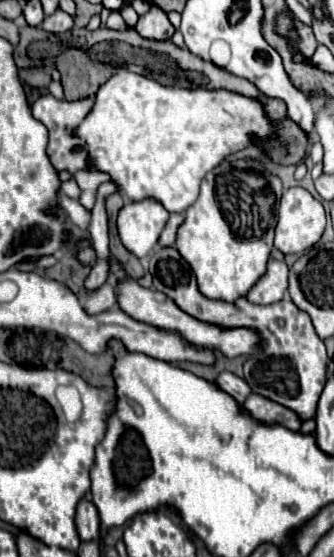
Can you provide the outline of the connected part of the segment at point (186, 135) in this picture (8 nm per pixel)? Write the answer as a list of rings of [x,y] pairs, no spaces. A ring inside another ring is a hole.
[[[120,69],[98,89],[94,99],[94,107],[74,129],[74,135],[84,139],[88,149],[86,169],[108,173],[110,181],[118,187],[118,191],[124,191],[130,201],[150,197],[162,203],[170,213],[182,213],[188,209],[198,197],[202,177],[220,165],[226,155],[248,147],[248,135],[258,139],[274,137],[274,129],[270,129],[270,121],[266,121],[266,113],[262,113],[262,105],[258,105],[258,101],[238,97],[238,93],[226,93],[224,89],[166,89],[148,77]]]

